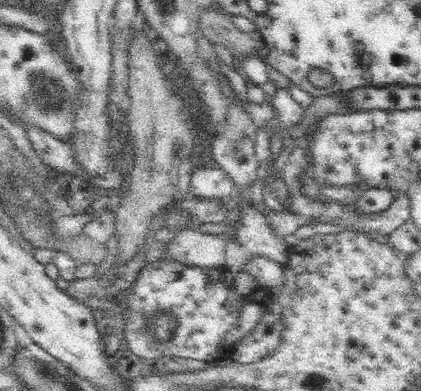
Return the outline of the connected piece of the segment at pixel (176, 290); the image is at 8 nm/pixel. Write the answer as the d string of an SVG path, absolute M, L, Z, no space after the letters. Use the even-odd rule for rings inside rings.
M163 259L148 261L130 297L133 317L126 331L130 350L145 361L180 357L182 360L195 359L213 364L216 360L227 359L239 339L243 339L260 321L262 308L272 294L270 290L256 285L249 275L233 273L224 266L192 269ZM160 308L171 310L179 318L179 327L170 342L157 344L141 327L147 315Z

